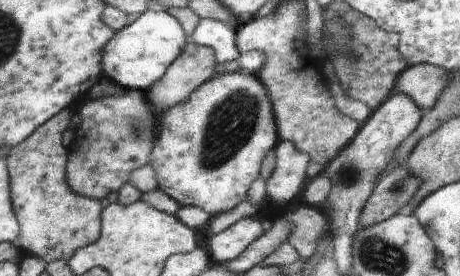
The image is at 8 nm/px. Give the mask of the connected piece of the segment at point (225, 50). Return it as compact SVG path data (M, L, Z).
M200 18L190 37L202 46L212 47L218 63L235 61L241 57L236 46L236 30L216 19Z

